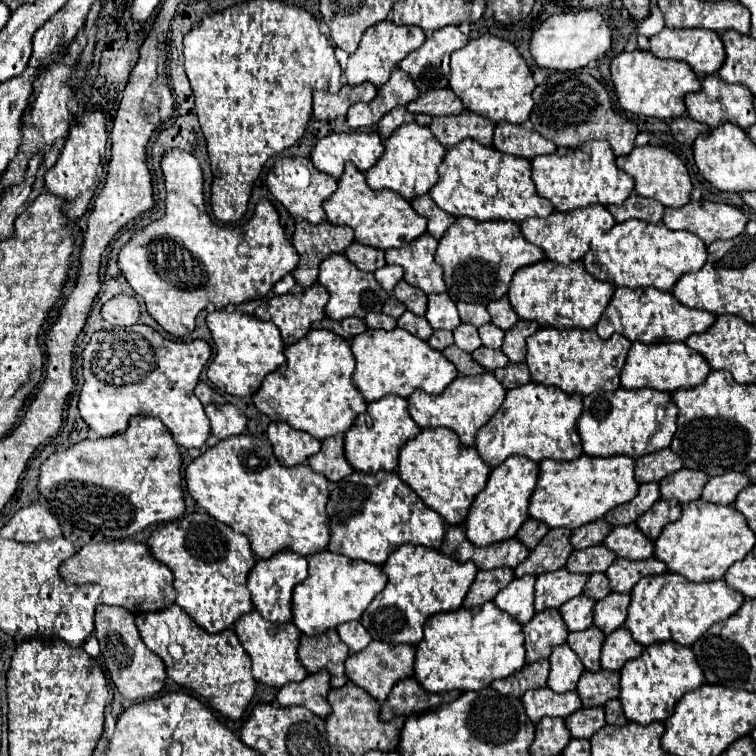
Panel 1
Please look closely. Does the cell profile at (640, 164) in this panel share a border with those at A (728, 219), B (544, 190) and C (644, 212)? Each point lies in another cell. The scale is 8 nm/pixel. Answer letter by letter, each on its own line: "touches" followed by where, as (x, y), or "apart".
A: touches (677, 207)
B: touches (625, 173)
C: touches (649, 197)

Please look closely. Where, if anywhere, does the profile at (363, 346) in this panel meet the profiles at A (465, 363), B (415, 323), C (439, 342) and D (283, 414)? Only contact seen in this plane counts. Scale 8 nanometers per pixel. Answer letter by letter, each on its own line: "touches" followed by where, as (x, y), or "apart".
A: touches (450, 361)
B: touches (412, 333)
C: touches (433, 347)
D: touches (353, 372)

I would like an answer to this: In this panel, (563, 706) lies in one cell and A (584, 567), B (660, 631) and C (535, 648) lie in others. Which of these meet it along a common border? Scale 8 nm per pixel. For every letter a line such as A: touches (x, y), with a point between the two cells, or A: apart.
A: apart
B: apart
C: apart

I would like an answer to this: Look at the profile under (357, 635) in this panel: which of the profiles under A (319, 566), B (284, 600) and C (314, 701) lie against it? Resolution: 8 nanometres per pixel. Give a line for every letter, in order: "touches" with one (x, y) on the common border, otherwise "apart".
A: touches (347, 621)
B: apart
C: apart

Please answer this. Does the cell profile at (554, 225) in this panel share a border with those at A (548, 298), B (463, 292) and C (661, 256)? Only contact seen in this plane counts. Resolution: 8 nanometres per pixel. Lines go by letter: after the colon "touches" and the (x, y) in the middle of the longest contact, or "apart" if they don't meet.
A: touches (562, 264)
B: touches (530, 241)
C: touches (597, 241)

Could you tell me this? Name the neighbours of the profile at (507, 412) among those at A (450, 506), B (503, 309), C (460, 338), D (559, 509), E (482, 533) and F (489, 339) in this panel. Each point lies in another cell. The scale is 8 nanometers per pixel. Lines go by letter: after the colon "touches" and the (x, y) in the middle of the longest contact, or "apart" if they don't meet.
A: touches (481, 458)
B: apart
C: apart
D: touches (560, 460)
E: touches (516, 455)
F: apart

